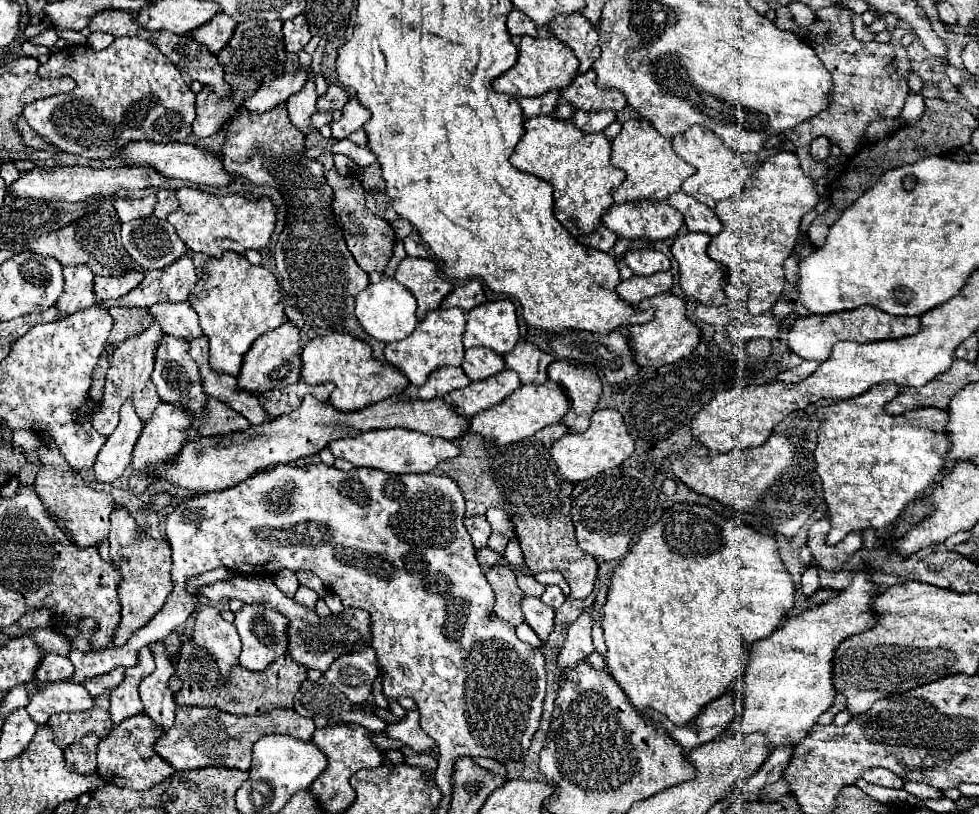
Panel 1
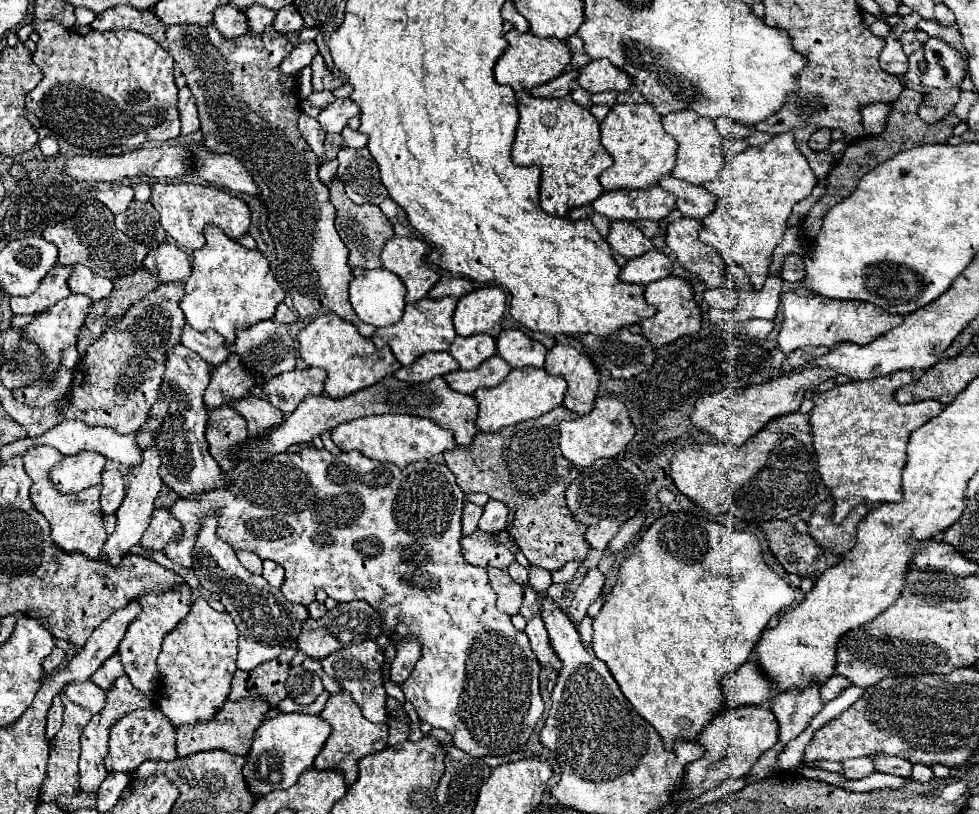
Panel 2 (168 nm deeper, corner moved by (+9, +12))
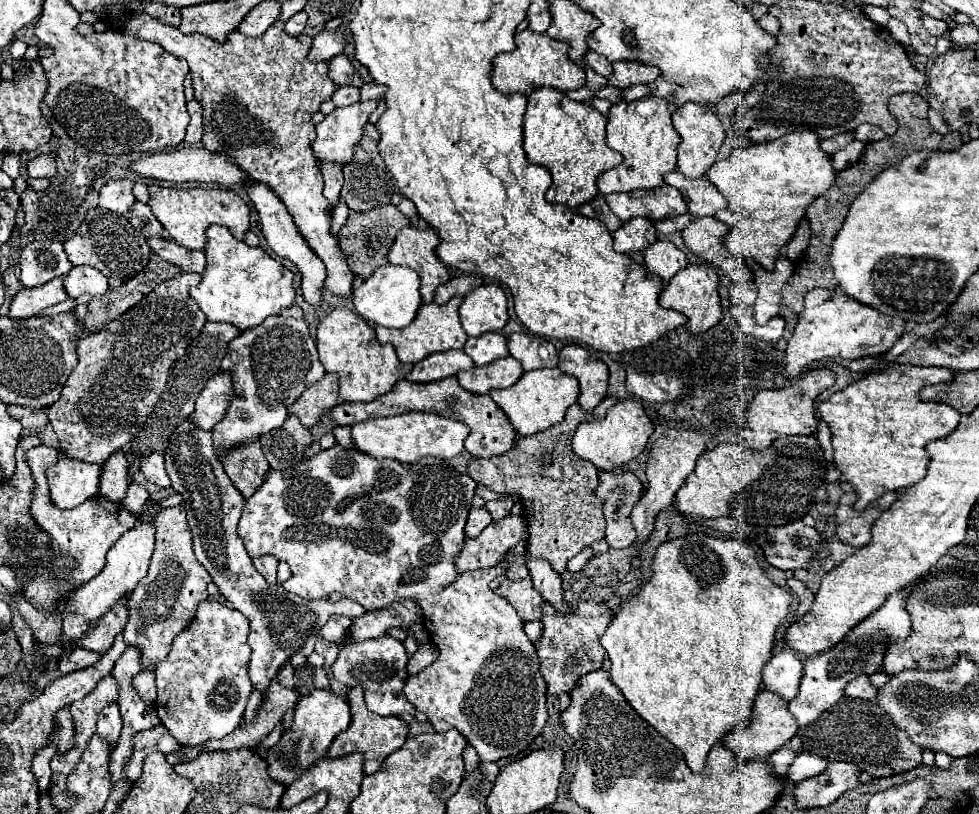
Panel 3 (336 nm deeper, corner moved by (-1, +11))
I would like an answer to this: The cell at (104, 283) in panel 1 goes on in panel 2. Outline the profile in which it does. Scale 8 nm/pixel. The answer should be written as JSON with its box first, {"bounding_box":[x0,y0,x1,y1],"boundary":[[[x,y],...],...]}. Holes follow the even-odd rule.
{"bounding_box":[68,264,112,300],"boundary":[[[76,264],[72,268],[72,276],[68,276],[68,288],[72,294],[84,294],[92,300],[102,300],[112,290],[112,280],[100,278],[98,274],[92,274],[90,268]]]}

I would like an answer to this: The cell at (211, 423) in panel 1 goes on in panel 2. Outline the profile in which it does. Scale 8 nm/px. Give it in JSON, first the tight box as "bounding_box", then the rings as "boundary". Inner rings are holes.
{"bounding_box":[206,406,248,474],"boundary":[[[222,406],[218,410],[210,410],[206,440],[210,444],[210,454],[220,464],[222,472],[230,474],[236,464],[234,464],[234,460],[228,458],[228,452],[234,452],[234,448],[238,448],[238,444],[246,444],[246,440],[248,440],[246,420],[232,406]]]}

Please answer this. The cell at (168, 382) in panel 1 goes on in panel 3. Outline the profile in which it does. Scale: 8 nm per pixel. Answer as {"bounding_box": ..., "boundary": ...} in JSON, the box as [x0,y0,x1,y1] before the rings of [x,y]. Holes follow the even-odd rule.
{"bounding_box":[164,417,364,693],"boundary":[[[190,417],[182,425],[178,425],[164,451],[166,473],[172,481],[172,489],[184,497],[188,525],[194,537],[196,559],[210,573],[212,583],[216,583],[220,589],[220,595],[224,595],[226,601],[232,603],[232,607],[238,609],[250,621],[248,645],[252,647],[252,659],[248,671],[252,683],[260,687],[264,693],[270,681],[276,677],[278,667],[286,663],[292,657],[292,653],[306,643],[308,637],[318,635],[330,615],[358,617],[364,613],[364,607],[350,599],[340,599],[336,603],[330,603],[326,599],[302,599],[294,593],[284,591],[280,583],[268,583],[254,569],[236,533],[238,519],[242,515],[246,499],[240,491],[236,491],[236,487],[224,471],[222,461],[216,457],[218,455],[214,449],[212,431],[196,427],[190,421]]]}

